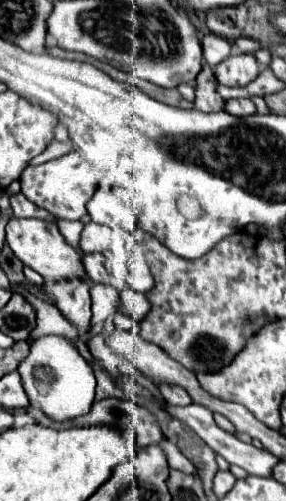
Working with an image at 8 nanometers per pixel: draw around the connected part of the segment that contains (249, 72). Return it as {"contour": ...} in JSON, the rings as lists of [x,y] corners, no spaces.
{"contour":[[[230,54],[214,68],[214,74],[224,86],[248,86],[260,74],[260,66],[254,54]]]}

